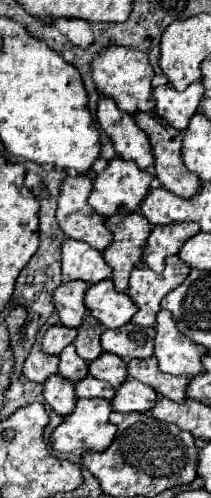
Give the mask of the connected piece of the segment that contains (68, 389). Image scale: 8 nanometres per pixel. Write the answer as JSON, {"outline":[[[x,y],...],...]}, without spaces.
{"outline":[[[54,374],[54,378],[46,378],[42,396],[50,404],[50,408],[60,416],[70,414],[78,400],[74,394],[74,382],[70,382],[68,378],[62,378],[60,374]]]}

